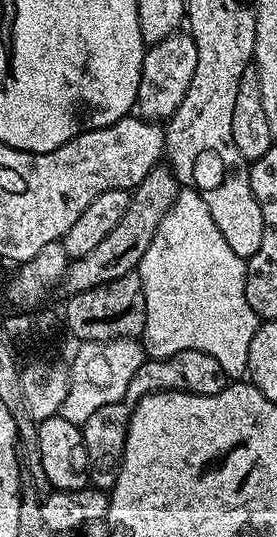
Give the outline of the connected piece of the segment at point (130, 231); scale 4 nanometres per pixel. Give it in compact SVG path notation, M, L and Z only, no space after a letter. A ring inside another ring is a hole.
M159 164L151 170L143 182L133 189L128 209L112 230L112 234L108 234L91 253L71 259L62 276L61 292L63 291L66 296L82 293L84 290L95 289L96 286L115 281L116 278L135 271L148 246L151 245L155 230L159 228L164 214L171 209L179 191L178 180L169 167Z

